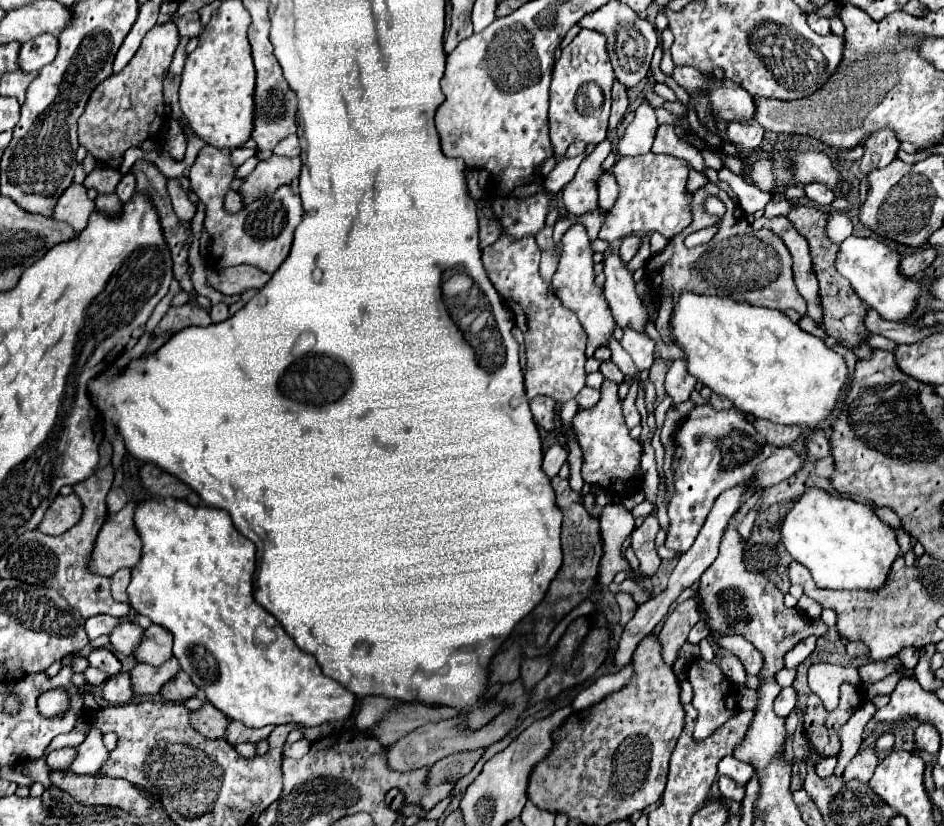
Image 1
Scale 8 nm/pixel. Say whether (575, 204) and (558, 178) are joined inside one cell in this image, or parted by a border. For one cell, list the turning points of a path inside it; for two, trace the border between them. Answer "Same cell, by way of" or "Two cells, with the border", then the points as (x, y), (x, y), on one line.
Two cells, with the border (559, 198), (564, 186), (574, 179), (580, 164), (587, 158), (587, 152)

